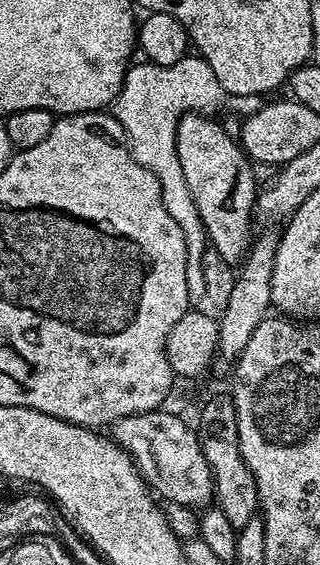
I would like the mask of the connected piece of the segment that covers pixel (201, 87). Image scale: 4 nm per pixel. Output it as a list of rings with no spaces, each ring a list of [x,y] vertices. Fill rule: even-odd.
[[[201,56],[182,58],[180,62],[172,66],[155,66],[146,60],[140,61],[140,63],[140,66],[132,65],[128,69],[121,92],[114,100],[113,113],[121,124],[126,141],[129,143],[131,155],[142,166],[149,168],[149,172],[153,172],[153,176],[157,176],[157,180],[161,184],[161,200],[165,204],[169,216],[173,216],[173,220],[177,223],[177,228],[181,228],[181,236],[185,236],[187,297],[192,303],[199,304],[205,299],[203,257],[209,249],[209,243],[203,221],[197,212],[197,204],[193,204],[193,196],[189,196],[189,184],[185,184],[185,172],[181,172],[181,160],[177,160],[175,129],[179,123],[179,117],[183,114],[214,115],[216,113],[214,110],[225,101],[225,95],[223,89],[217,84],[217,76],[213,76],[213,68],[209,68],[209,64]]]

